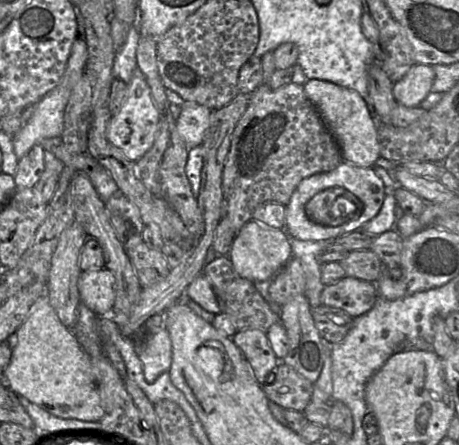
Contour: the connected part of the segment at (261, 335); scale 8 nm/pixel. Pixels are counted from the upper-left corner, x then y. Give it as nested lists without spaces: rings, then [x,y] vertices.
[[[257,329],[237,331],[231,338],[247,361],[256,381],[264,385],[266,376],[280,362],[266,333]]]

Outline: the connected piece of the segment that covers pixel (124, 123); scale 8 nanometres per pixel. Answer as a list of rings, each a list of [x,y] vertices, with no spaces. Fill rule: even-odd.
[[[137,68],[128,83],[127,94],[120,111],[111,116],[107,137],[130,161],[139,160],[154,144],[159,129],[159,111],[144,75]]]

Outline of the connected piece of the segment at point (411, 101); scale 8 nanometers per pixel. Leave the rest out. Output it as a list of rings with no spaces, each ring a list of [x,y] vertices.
[[[415,64],[397,82],[392,91],[397,104],[408,108],[417,107],[431,92],[435,79],[433,66]]]

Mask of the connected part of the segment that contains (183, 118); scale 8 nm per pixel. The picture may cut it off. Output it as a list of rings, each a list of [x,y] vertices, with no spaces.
[[[185,101],[176,119],[177,131],[187,148],[193,149],[204,142],[210,125],[212,110],[196,102]]]

